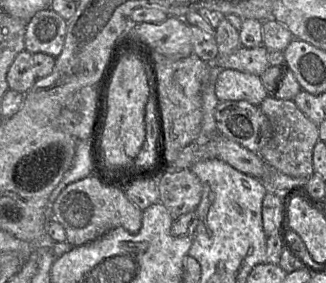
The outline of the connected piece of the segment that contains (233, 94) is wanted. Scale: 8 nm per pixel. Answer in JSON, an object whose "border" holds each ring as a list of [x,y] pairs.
{"border":[[[231,68],[222,69],[217,74],[214,85],[219,102],[247,101],[259,106],[268,96],[260,76]]]}

